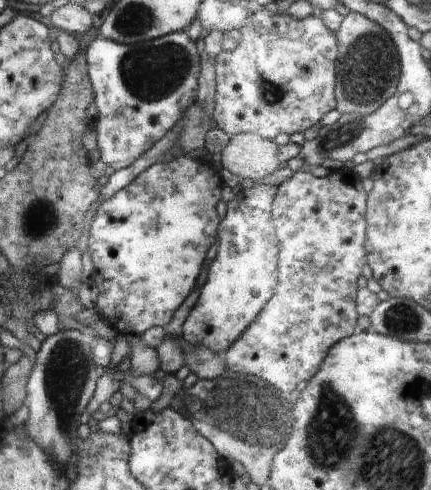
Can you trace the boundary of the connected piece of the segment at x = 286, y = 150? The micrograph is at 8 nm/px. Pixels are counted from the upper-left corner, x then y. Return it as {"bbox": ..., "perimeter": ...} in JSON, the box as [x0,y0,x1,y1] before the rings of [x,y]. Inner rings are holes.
{"bbox":[221,133,301,183],"perimeter":[[[242,133],[229,138],[221,152],[221,165],[226,170],[242,178],[250,178],[255,183],[274,176],[286,162],[299,156],[301,147],[288,143],[278,147],[274,140],[258,136],[256,133]]]}

